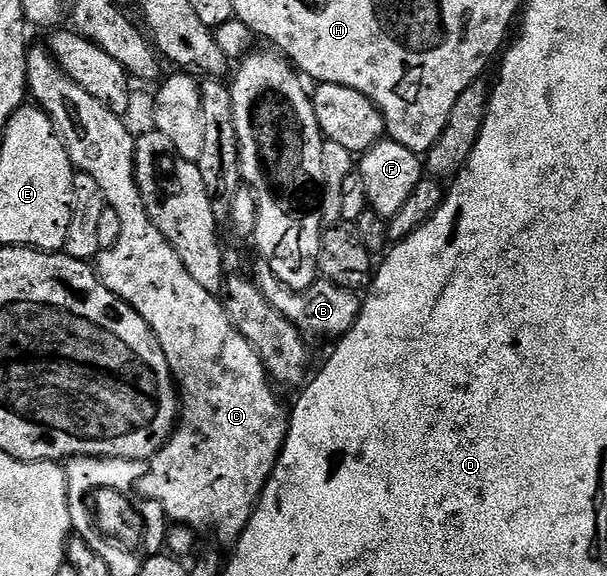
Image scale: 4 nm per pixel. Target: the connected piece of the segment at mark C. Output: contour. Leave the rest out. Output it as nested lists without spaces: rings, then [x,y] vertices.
[[[30,47],[29,57],[27,58],[27,82],[29,83],[27,92],[31,97],[32,103],[36,107],[42,108],[53,119],[53,125],[57,128],[57,136],[65,143],[65,149],[71,158],[74,169],[77,172],[89,172],[91,178],[95,178],[95,182],[99,182],[99,190],[103,190],[106,205],[113,208],[115,214],[119,214],[119,242],[115,242],[113,248],[103,248],[97,253],[95,261],[97,277],[103,282],[103,286],[107,286],[107,290],[111,290],[111,294],[115,294],[123,302],[127,302],[140,314],[143,322],[147,322],[147,326],[151,326],[159,346],[163,346],[163,354],[167,358],[167,366],[173,375],[173,383],[177,386],[179,393],[177,423],[166,444],[153,455],[152,460],[148,461],[148,479],[150,481],[153,480],[152,499],[160,502],[166,517],[170,521],[173,520],[172,523],[174,525],[192,528],[194,533],[197,534],[202,534],[201,532],[214,532],[223,543],[229,544],[228,546],[236,545],[237,539],[243,534],[243,530],[255,510],[257,499],[261,496],[261,491],[265,489],[265,483],[271,478],[271,474],[277,465],[277,460],[281,457],[281,451],[289,433],[290,413],[287,411],[287,408],[281,405],[281,400],[277,397],[276,392],[278,389],[275,387],[274,381],[269,379],[269,371],[266,370],[264,362],[259,358],[257,351],[251,346],[251,342],[247,342],[247,338],[243,338],[243,334],[231,322],[229,311],[225,308],[224,303],[214,293],[203,290],[203,286],[199,286],[199,282],[195,282],[195,278],[191,278],[191,274],[187,274],[187,266],[183,266],[183,262],[179,258],[179,254],[175,254],[171,242],[167,242],[167,238],[163,238],[163,234],[159,234],[159,226],[155,226],[155,222],[151,222],[151,218],[145,209],[145,203],[141,197],[141,191],[137,185],[137,175],[135,174],[135,158],[133,155],[137,149],[137,142],[134,133],[129,133],[128,126],[124,124],[126,121],[122,117],[116,116],[111,110],[107,110],[107,106],[103,106],[103,102],[99,102],[99,98],[91,98],[91,94],[87,94],[87,90],[83,90],[76,82],[69,79],[56,60],[53,59],[48,47]]]

